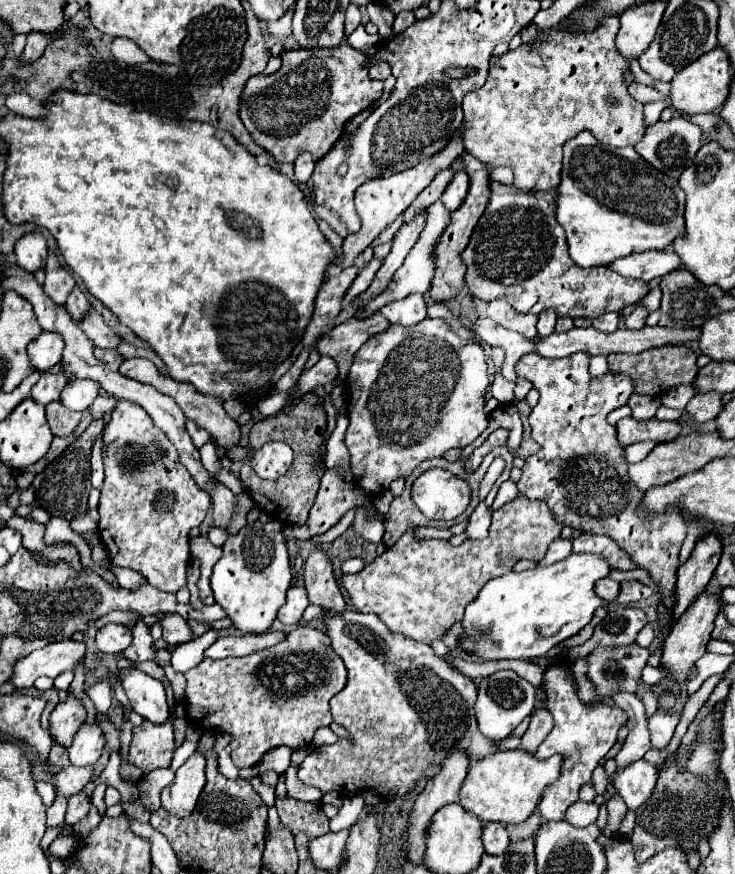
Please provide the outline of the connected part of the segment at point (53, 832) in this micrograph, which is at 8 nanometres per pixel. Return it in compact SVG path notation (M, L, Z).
M66 823L62 824L58 827L47 828L47 830L40 842L41 848L43 849L43 851L45 853L47 853L50 844L58 837L59 833L60 833L61 829L64 827L64 825L66 825Z

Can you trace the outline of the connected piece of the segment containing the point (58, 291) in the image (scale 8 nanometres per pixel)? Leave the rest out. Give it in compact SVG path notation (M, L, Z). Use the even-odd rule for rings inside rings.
M49 251L49 257L47 257L47 267L45 267L45 285L43 285L43 291L57 303L57 305L63 305L69 291L73 289L75 285L75 279L61 267L59 259L55 257L53 251Z

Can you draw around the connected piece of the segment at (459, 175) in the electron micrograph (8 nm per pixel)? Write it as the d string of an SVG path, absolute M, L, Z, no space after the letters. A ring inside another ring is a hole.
M457 171L453 181L447 185L441 201L443 205L453 213L455 209L459 209L459 205L463 203L463 199L467 197L467 189L469 189L469 177L465 171Z

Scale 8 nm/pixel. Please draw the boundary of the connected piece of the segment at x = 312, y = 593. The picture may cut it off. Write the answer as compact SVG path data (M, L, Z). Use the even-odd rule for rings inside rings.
M313 551L309 555L309 559L305 561L303 577L305 577L305 589L309 595L309 603L319 605L331 613L345 611L345 601L337 587L335 577L333 577L331 561L327 555Z

